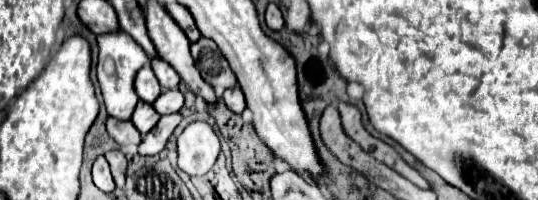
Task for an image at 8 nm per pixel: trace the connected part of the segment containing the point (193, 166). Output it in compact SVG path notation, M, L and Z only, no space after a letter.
M191 122L177 138L179 168L189 176L203 176L215 164L221 144L207 122Z

